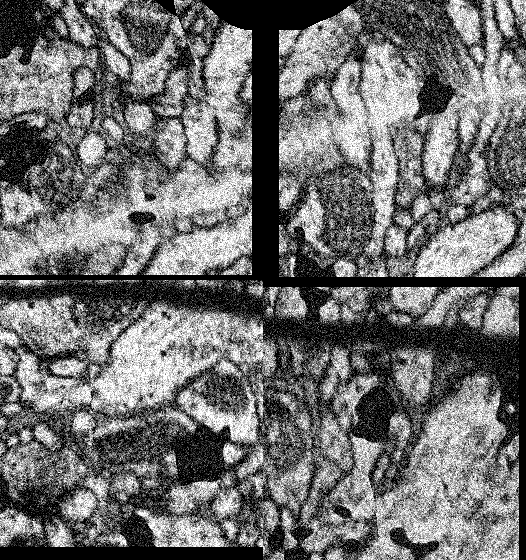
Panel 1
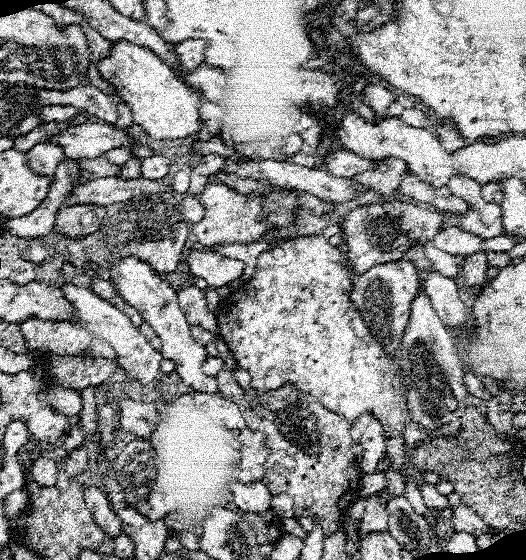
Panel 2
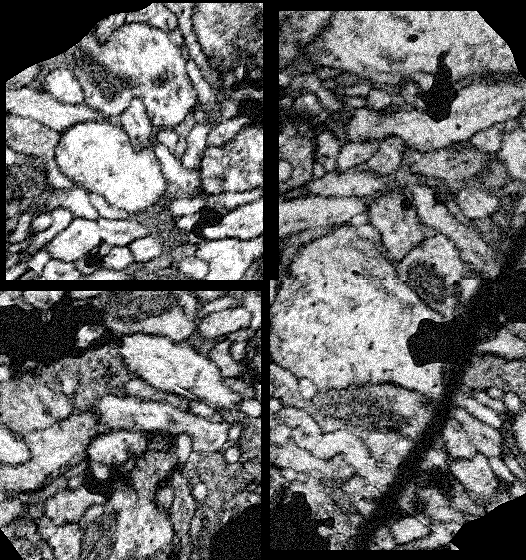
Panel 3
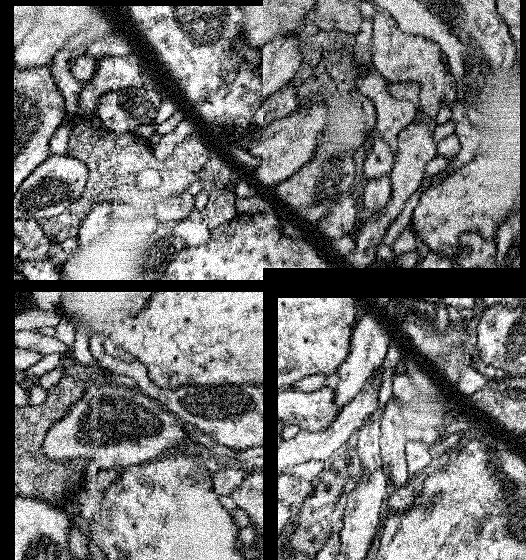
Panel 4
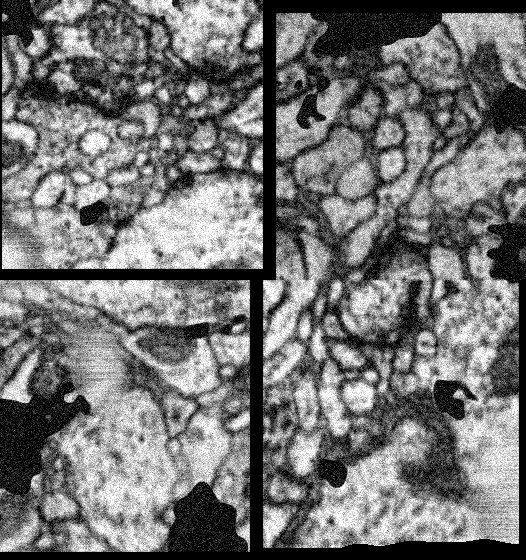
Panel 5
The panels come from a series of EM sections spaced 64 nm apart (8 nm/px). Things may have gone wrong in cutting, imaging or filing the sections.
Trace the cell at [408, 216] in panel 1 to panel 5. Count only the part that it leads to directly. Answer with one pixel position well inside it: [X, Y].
[389, 133]

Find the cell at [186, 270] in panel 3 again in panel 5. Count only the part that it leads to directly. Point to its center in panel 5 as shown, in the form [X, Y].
[360, 180]

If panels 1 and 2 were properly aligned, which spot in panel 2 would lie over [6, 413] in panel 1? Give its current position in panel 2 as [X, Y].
[426, 509]

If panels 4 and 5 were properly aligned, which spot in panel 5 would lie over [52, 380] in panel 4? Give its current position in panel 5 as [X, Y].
[6, 339]

